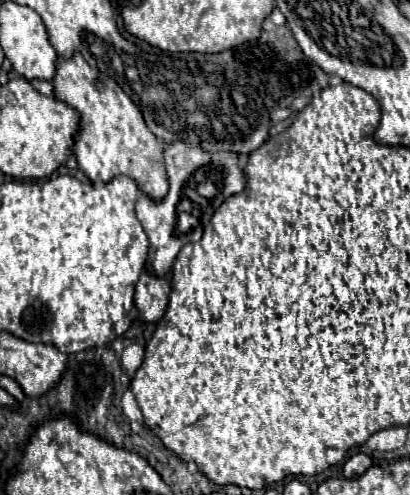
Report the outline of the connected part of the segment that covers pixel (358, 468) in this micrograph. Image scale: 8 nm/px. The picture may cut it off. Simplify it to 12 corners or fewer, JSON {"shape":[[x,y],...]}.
{"shape":[[355,453],[345,465],[347,479],[363,475],[371,467],[371,457]]}

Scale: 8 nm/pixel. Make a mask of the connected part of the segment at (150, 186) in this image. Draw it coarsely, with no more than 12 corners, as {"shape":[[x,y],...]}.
{"shape":[[57,57],[55,99],[79,113],[93,183],[129,175],[161,201],[163,145],[113,77]]}

